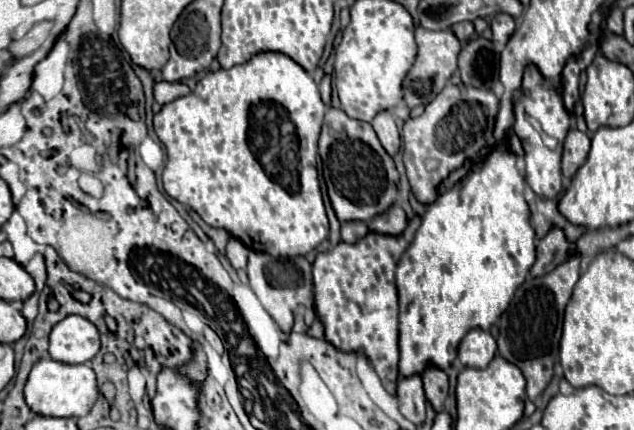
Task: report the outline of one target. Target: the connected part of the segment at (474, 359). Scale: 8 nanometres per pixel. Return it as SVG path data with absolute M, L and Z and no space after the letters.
M470 330L458 348L458 358L468 368L486 368L496 356L496 340L490 332Z

